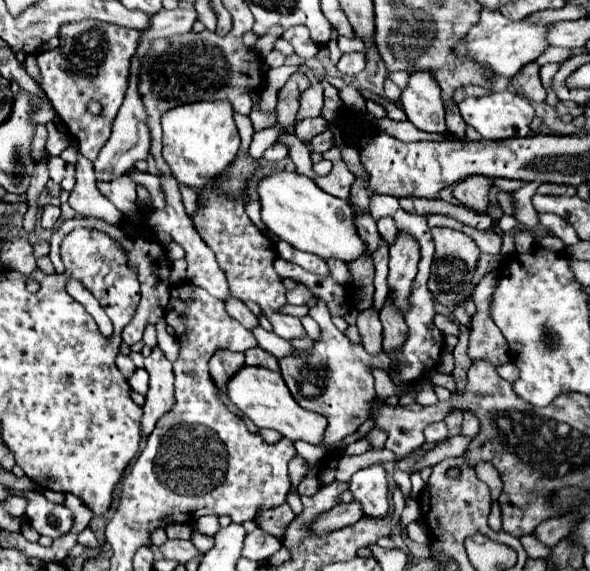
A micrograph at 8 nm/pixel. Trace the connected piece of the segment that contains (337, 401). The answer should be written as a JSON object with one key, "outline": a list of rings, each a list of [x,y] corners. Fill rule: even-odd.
{"outline":[[[297,283],[295,289],[287,291],[286,300],[292,305],[311,305],[309,315],[319,323],[321,327],[321,339],[317,341],[317,345],[311,351],[299,351],[295,353],[295,357],[285,357],[279,359],[281,365],[281,375],[287,383],[287,387],[291,387],[291,395],[293,399],[305,407],[307,411],[315,411],[321,413],[327,419],[327,429],[323,435],[323,443],[319,445],[311,445],[307,441],[295,441],[295,449],[301,457],[305,457],[311,465],[311,473],[299,483],[297,491],[299,495],[307,495],[313,497],[319,489],[321,489],[321,479],[319,473],[323,467],[327,467],[329,461],[335,459],[337,455],[337,445],[347,437],[353,435],[361,423],[367,421],[367,401],[373,401],[375,389],[373,389],[373,369],[381,367],[387,369],[391,367],[391,357],[387,357],[383,353],[383,357],[371,357],[361,345],[349,341],[331,321],[331,314],[323,299],[319,299],[317,295],[313,295],[313,291],[303,285]]]}

